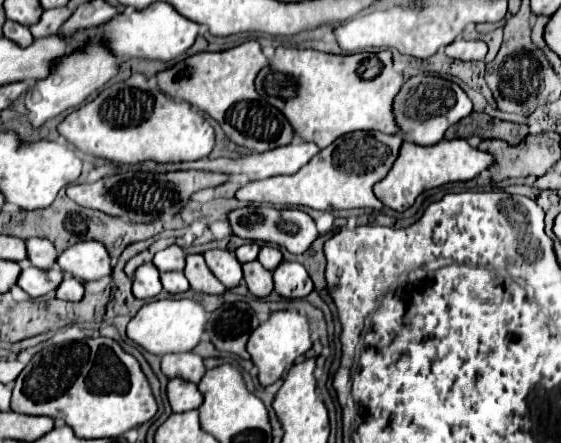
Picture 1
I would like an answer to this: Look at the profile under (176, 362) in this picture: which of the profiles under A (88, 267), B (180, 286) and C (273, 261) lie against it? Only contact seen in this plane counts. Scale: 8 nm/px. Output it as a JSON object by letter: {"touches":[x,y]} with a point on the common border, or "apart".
{"A":"apart","B":"apart","C":"apart"}

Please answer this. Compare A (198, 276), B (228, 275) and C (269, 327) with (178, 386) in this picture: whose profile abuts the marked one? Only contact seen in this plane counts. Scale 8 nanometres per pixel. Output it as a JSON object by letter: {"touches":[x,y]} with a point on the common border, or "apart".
{"A":"apart","B":"apart","C":"apart"}

